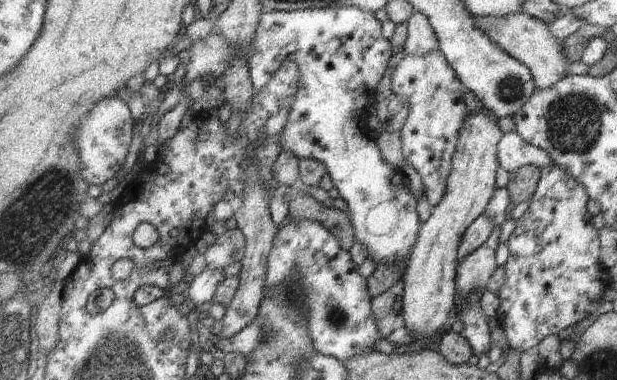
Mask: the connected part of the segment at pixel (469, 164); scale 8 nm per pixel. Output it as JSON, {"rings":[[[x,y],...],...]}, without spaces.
{"rings":[[[481,106],[479,112],[468,114],[463,129],[459,131],[458,151],[454,155],[454,170],[448,179],[446,197],[434,206],[431,217],[422,224],[418,242],[411,252],[409,265],[399,287],[404,328],[413,333],[420,345],[422,339],[424,343],[427,337],[433,337],[447,323],[451,311],[460,308],[458,301],[455,301],[458,294],[459,247],[471,224],[486,213],[498,189],[498,171],[501,166],[498,143],[504,133],[499,118]]]}

